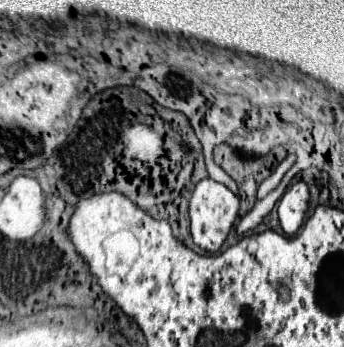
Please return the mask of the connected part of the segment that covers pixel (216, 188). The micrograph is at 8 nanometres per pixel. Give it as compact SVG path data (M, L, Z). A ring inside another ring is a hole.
M202 179L190 199L190 233L192 233L192 241L204 249L204 251L218 251L222 247L222 243L226 241L236 215L240 207L238 196L234 195L228 187L224 187L222 183L216 183L214 179Z

